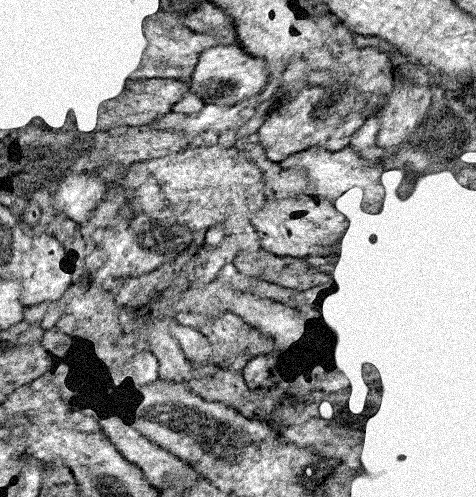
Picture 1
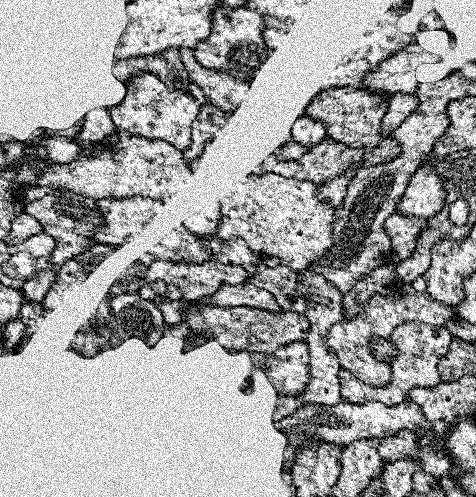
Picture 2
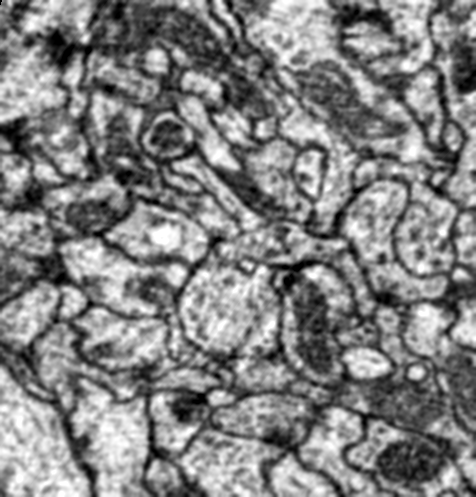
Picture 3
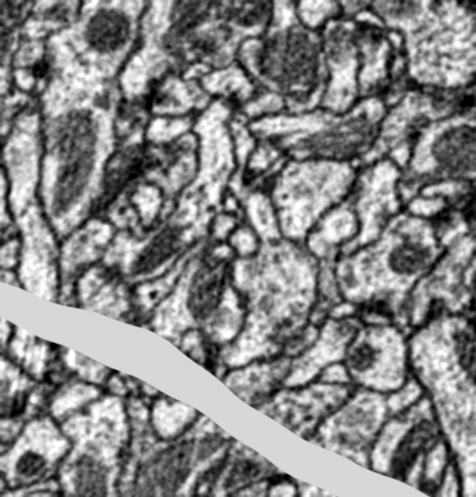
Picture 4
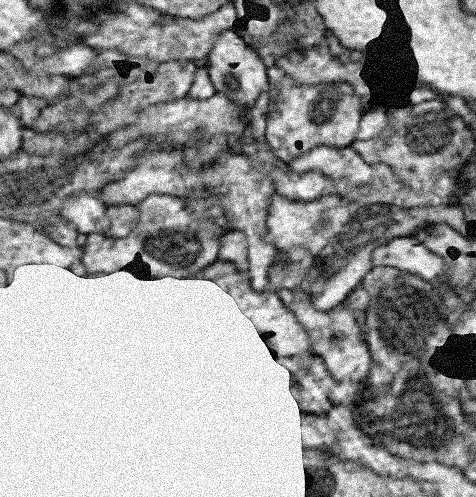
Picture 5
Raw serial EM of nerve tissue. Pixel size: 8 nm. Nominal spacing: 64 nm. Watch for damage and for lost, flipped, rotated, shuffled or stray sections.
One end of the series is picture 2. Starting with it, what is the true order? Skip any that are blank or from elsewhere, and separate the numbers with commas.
2, 3, 1, 4, 5

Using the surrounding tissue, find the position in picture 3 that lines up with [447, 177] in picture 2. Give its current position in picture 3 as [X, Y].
[390, 391]

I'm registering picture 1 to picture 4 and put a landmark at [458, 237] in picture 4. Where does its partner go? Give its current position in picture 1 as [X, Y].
[377, 75]

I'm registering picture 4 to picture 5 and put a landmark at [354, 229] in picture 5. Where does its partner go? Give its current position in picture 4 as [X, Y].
[331, 151]

